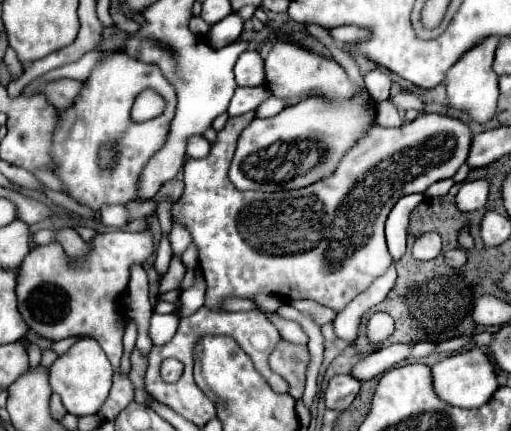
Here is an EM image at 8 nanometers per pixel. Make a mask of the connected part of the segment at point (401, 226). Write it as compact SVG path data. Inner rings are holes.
M404 195L390 211L386 219L386 243L394 259L400 259L406 251L408 237L408 217L412 209L424 199L424 195Z

